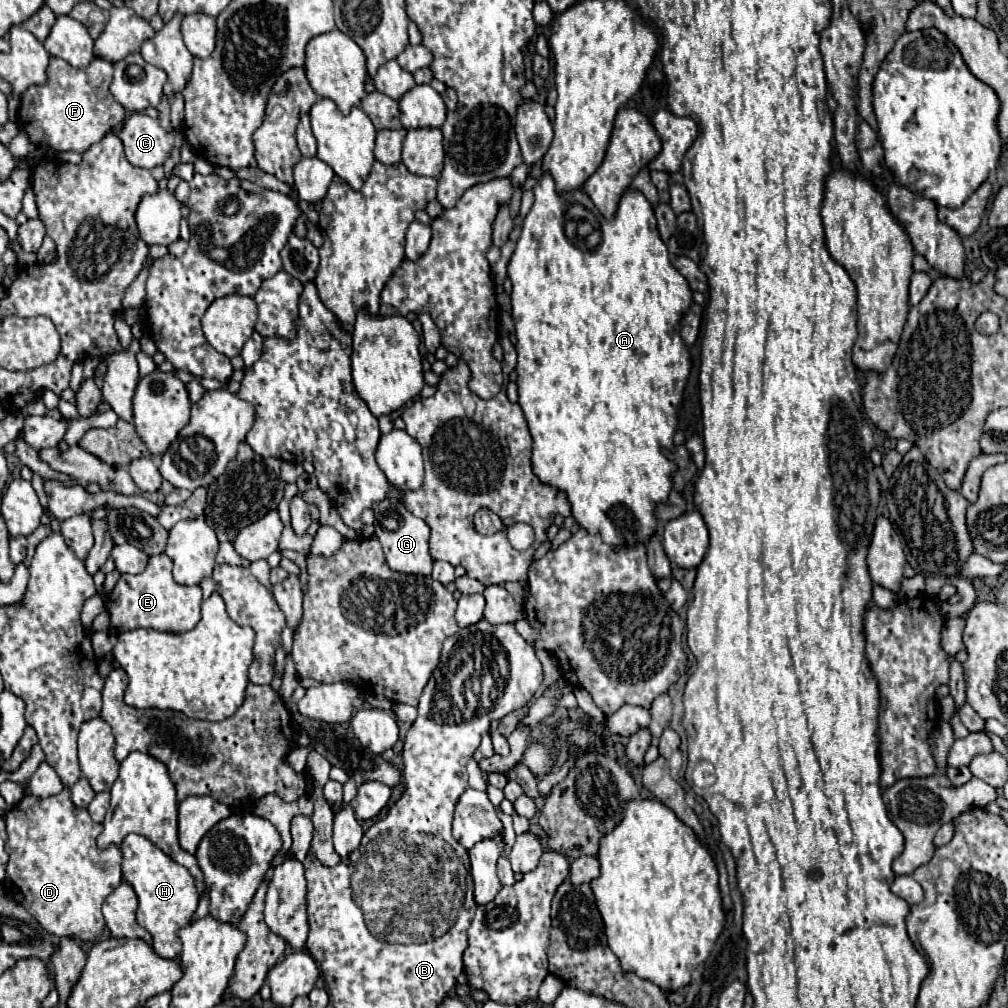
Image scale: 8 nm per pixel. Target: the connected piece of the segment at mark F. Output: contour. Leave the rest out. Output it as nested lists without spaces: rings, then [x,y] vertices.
[[[51,58],[47,68],[47,82],[23,92],[21,108],[17,112],[19,128],[25,128],[35,144],[47,144],[59,152],[75,150],[85,152],[91,144],[99,142],[107,130],[123,122],[125,110],[113,100],[109,86],[113,80],[113,64],[93,58],[87,68],[73,68],[61,58]]]

